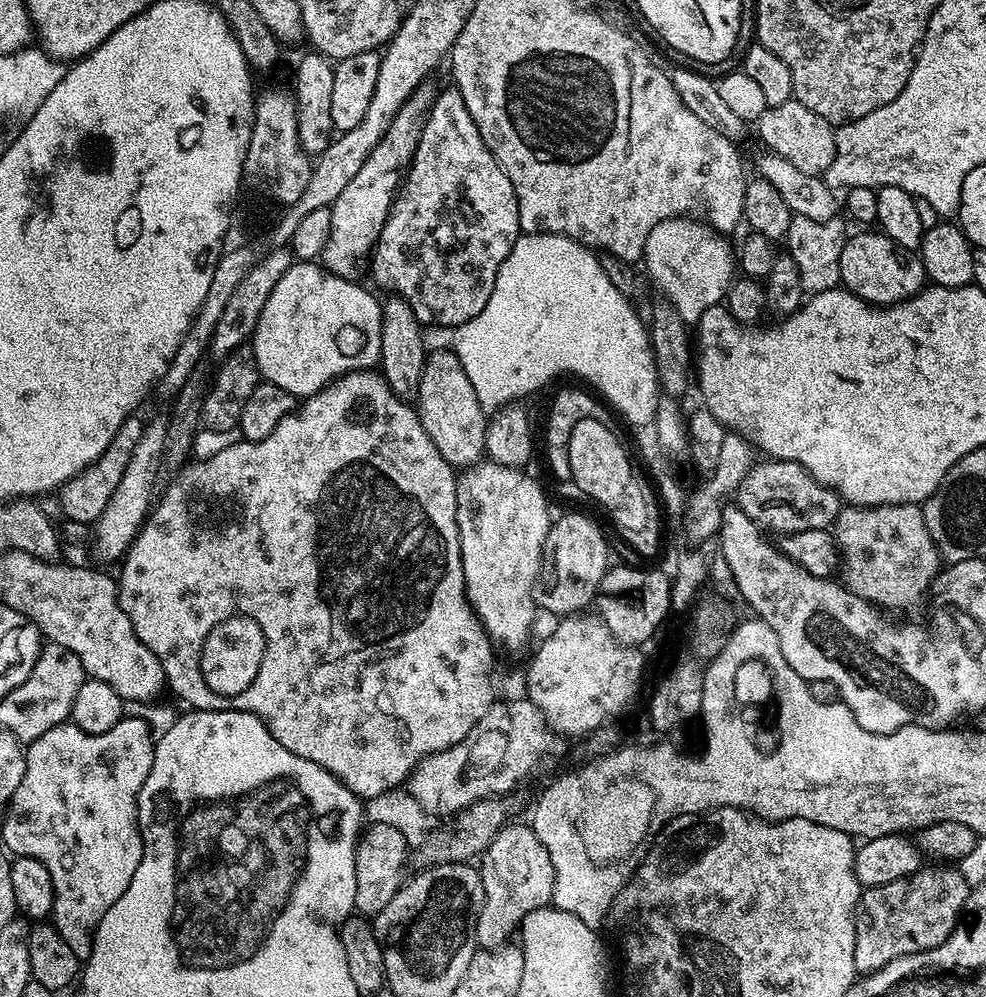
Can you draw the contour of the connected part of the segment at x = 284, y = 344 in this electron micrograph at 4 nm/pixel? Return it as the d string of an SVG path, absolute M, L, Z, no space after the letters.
M316 262L293 263L292 268L278 278L278 286L274 286L270 298L266 298L266 306L262 306L262 314L250 337L261 377L267 383L282 386L291 396L307 398L347 372L375 369L380 363L382 346L381 301L375 300L362 285L336 276Z

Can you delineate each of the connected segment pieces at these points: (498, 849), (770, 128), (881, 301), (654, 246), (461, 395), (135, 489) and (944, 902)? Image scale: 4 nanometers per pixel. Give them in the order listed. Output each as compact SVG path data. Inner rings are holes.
M507 824L500 831L498 840L492 841L481 853L478 867L483 902L474 917L473 939L481 949L499 948L515 935L530 910L547 907L551 903L553 863L531 825Z
M787 100L778 106L768 106L754 122L754 128L760 131L760 140L767 151L786 158L798 170L805 174L820 176L834 162L836 153L836 128L826 118L818 118L814 110L806 110L802 102Z
M860 230L857 236L856 233L849 235L842 246L840 284L870 305L898 304L901 300L909 300L925 287L924 263L913 249L898 246L898 242L894 242L883 232Z
M675 216L658 222L658 226L654 226L654 230L650 230L650 234L646 238L642 264L648 267L648 276L656 283L656 288L660 291L659 295L672 304L674 310L678 310L684 323L689 326L700 321L702 314L706 314L706 310L717 307L725 299L733 284L738 264L734 259L733 245L731 248L724 240L727 239L707 223L683 216Z
M445 348L425 355L415 403L422 426L426 434L430 434L430 442L438 446L438 454L453 468L463 470L479 463L485 455L488 421L485 408L478 402L478 394L474 394L474 386L470 386L470 378L466 378L466 370L462 370L462 362L455 351Z
M163 415L145 423L142 438L138 438L138 446L134 446L134 454L130 454L130 466L126 466L126 474L122 474L122 482L118 482L118 490L114 490L114 498L110 498L106 510L96 519L94 540L96 536L98 559L119 561L143 527L154 500L154 474L157 473L161 451L165 445L166 430L167 419Z
M922 866L906 878L864 888L854 904L857 973L877 972L894 958L937 948L956 929L968 902L970 887L956 866Z

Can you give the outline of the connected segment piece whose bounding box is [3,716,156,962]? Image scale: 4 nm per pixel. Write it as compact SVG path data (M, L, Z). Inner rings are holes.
M125 716L119 720L110 730L102 734L86 736L78 726L71 722L65 722L46 730L37 740L31 741L27 745L24 757L26 758L26 774L22 774L22 782L18 782L18 790L12 795L10 803L7 805L8 817L4 820L4 844L3 847L9 853L16 856L29 856L35 860L40 860L46 866L46 870L52 872L54 882L54 906L52 907L51 923L56 925L58 934L62 934L63 940L69 944L70 950L82 962L88 959L92 949L92 936L96 933L98 922L110 906L122 896L122 890L130 886L130 878L134 876L134 870L138 868L138 862L142 860L144 853L144 843L140 837L140 825L136 823L136 803L140 797L142 786L146 782L146 774L150 774L150 766L154 762L154 750L156 749L152 731L148 729L145 720L139 720L133 716Z

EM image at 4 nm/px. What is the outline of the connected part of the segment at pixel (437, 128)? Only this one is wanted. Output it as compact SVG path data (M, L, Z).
M449 86L445 92L443 89L437 95L436 103L428 111L416 152L412 155L412 162L406 169L406 179L401 183L396 193L396 199L392 201L392 208L382 226L380 237L376 239L376 247L370 253L370 272L372 268L373 278L384 288L392 287L391 291L402 297L410 306L410 310L414 310L421 325L437 324L440 328L454 330L460 324L470 322L470 318L474 318L474 314L482 314L482 306L486 306L486 302L490 302L490 294L494 290L498 270L521 234L514 185L502 170L500 163L494 158L494 154L486 146L486 142L482 142L482 134L478 134L478 126L474 122L474 118L470 118L470 110L466 110L466 102L462 102L460 89L455 86Z

